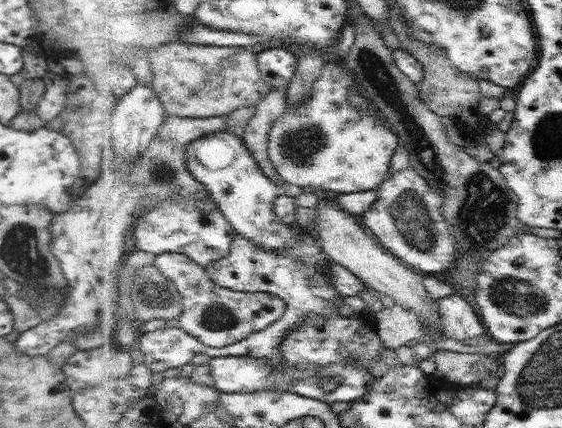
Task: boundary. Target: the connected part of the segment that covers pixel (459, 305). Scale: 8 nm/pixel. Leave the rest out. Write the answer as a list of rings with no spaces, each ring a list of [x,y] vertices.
[[[461,294],[439,300],[442,326],[449,338],[470,341],[477,337],[490,338],[489,329],[475,307]]]

